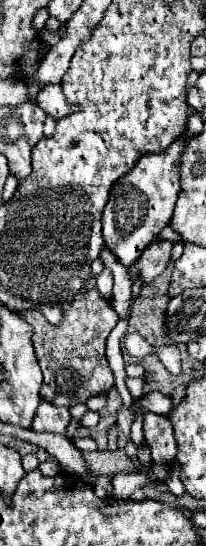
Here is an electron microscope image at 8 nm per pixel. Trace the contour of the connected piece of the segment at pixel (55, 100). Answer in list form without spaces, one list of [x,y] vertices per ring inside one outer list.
[[[44,85],[40,89],[40,93],[36,95],[36,103],[44,109],[44,113],[52,115],[54,119],[60,119],[62,115],[66,115],[70,111],[70,105],[66,103],[60,85],[56,85],[56,87]]]

